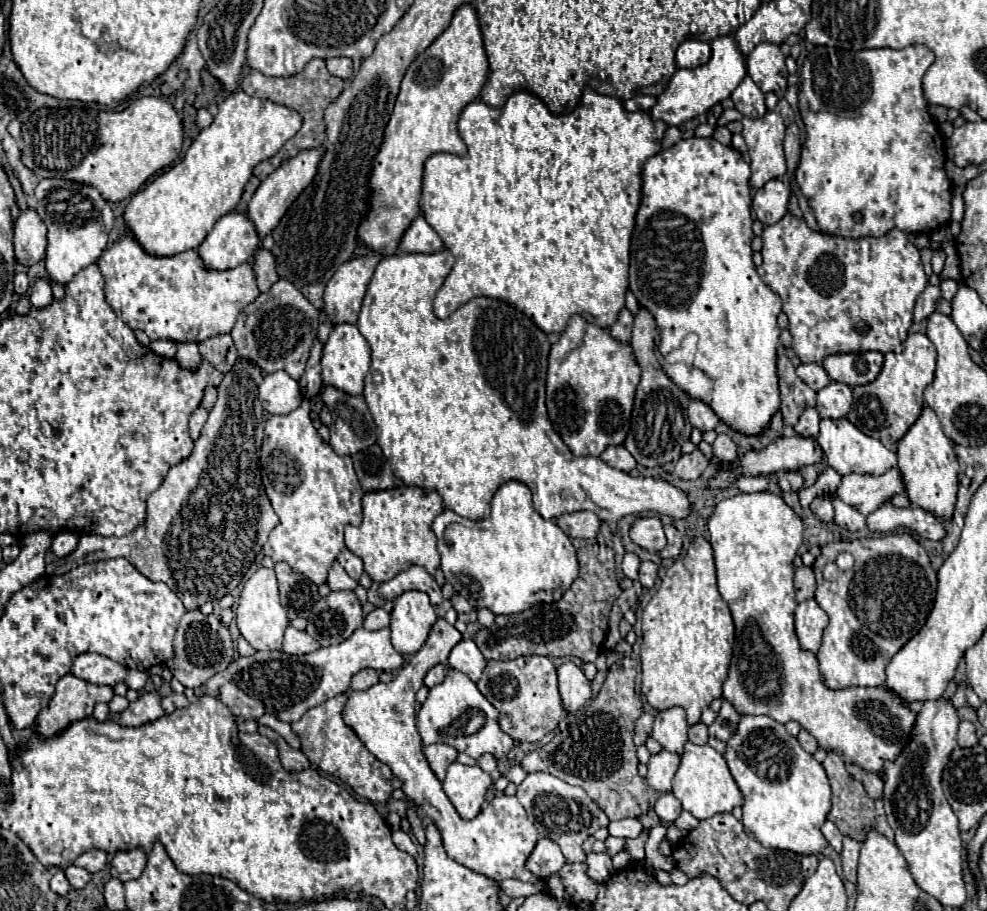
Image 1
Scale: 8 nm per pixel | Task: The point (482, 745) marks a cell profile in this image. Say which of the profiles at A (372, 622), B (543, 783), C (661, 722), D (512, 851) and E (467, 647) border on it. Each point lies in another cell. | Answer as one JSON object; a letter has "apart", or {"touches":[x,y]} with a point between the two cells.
{"A":"apart","B":"apart","C":"apart","D":{"touches":[416,727]},"E":{"touches":[462,673]}}

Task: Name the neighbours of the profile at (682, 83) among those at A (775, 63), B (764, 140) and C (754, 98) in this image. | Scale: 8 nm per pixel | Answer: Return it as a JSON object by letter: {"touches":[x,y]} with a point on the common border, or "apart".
{"A":{"touches":[745,66]},"B":"apart","C":{"touches":[737,85]}}

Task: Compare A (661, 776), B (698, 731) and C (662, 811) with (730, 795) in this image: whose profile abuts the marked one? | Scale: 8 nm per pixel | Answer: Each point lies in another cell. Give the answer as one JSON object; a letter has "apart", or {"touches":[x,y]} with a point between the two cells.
{"A":{"touches":[675,773]},"B":{"touches":[696,743]},"C":{"touches":[677,799]}}

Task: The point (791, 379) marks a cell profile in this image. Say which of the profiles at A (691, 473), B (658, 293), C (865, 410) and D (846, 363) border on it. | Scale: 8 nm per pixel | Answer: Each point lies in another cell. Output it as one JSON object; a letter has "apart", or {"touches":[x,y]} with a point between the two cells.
{"A":"apart","B":{"touches":[777,380]},"C":"apart","D":"apart"}

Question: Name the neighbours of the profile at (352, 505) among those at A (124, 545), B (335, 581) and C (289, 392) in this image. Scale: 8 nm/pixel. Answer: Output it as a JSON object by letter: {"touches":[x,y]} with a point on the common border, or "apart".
{"A":{"touches":[264,488]},"B":{"touches":[328,570]},"C":{"touches":[289,411]}}

